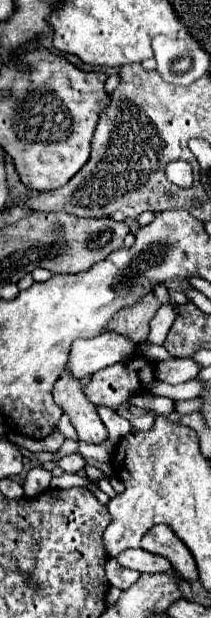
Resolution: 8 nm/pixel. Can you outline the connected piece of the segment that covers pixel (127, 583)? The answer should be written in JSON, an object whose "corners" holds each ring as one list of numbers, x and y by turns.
{"corners":[[110,558,110,560,106,562,104,570,106,570,106,576,108,576,110,584,116,586,116,588,120,588,120,590,130,588,130,586,138,580,138,574,140,574,140,572,136,572,136,570,130,570,130,568,120,566,116,558]]}

